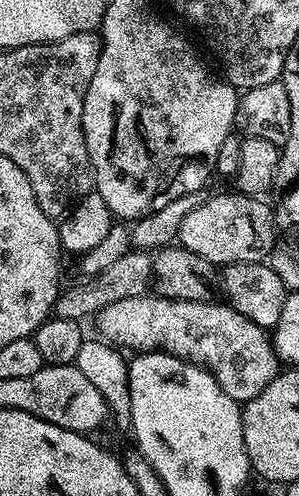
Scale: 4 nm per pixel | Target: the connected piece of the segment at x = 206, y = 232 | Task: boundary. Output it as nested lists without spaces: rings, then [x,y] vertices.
[[[237,191],[207,196],[200,207],[195,207],[184,223],[180,223],[177,244],[192,251],[192,255],[200,255],[200,259],[208,259],[208,263],[216,267],[265,262],[276,248],[276,226],[271,206],[262,201],[265,200]]]

